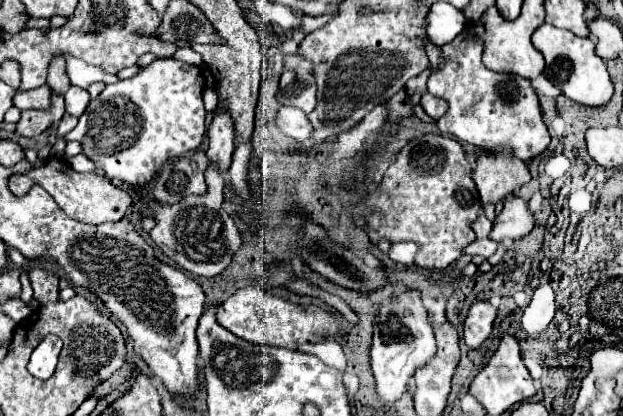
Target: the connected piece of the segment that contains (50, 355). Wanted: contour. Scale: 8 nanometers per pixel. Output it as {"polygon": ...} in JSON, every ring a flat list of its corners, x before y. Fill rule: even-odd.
{"polygon":[[47,336,41,340,41,344,37,346,35,354,31,354,31,360,29,360,29,374,33,376,49,376,55,372,57,368,57,362,59,362,59,352,61,352,61,338,57,336]]}

